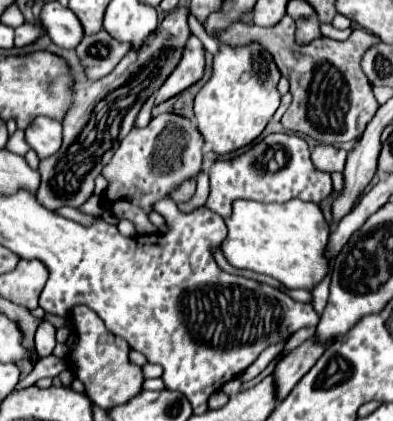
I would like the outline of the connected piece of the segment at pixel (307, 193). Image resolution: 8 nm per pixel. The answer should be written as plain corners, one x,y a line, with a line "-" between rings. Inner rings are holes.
268,134
244,154
232,160
214,160
210,168
210,196
206,206
218,212
224,218
230,218
232,204
236,200
256,200
256,202
288,202
292,198
300,198
304,202
320,204
332,194
332,178
326,172
320,172
310,162
310,150
304,138
296,134
-
278,150
286,152
286,164
278,172
266,170
266,154
274,154

